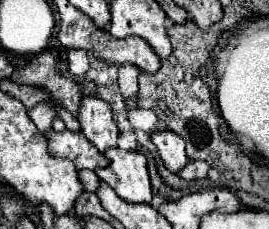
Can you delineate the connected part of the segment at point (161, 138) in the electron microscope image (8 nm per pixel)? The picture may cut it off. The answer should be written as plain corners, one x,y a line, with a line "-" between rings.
154,131
150,133
150,141
156,145
164,167
172,173
178,173
188,163
186,151
184,151
184,139
172,131

